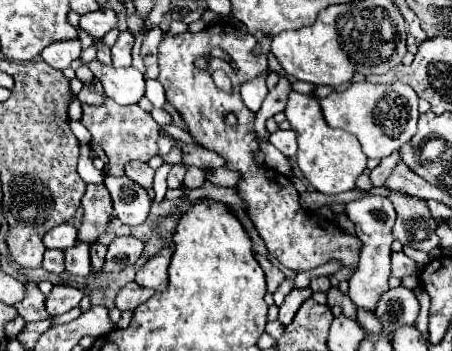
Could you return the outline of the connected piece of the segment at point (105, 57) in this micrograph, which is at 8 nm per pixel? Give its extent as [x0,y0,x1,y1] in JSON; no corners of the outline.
[93,38,111,66]

